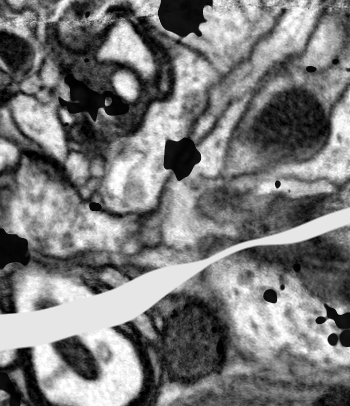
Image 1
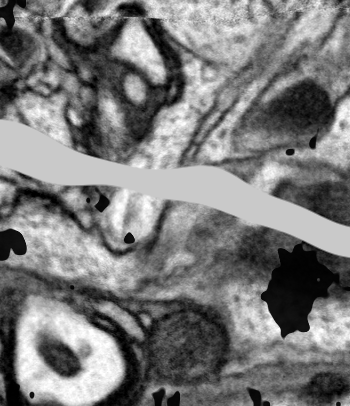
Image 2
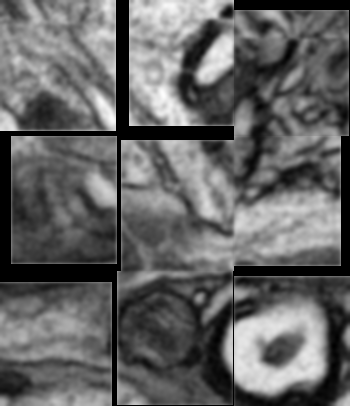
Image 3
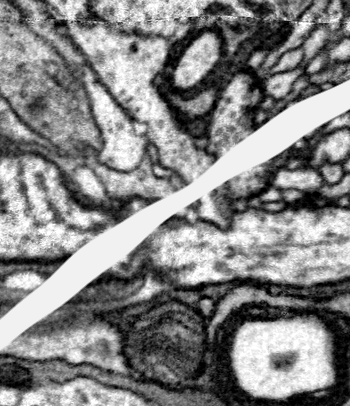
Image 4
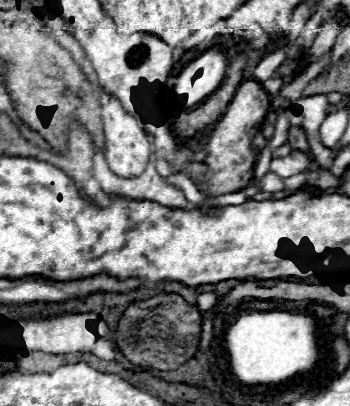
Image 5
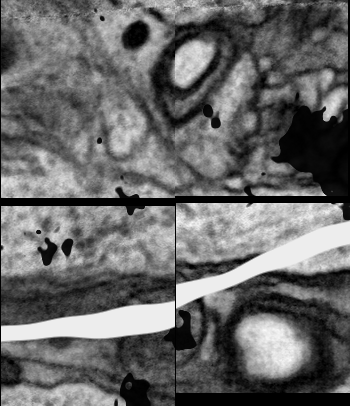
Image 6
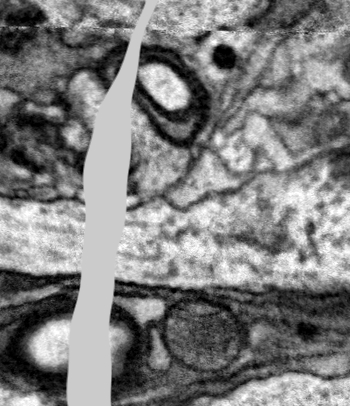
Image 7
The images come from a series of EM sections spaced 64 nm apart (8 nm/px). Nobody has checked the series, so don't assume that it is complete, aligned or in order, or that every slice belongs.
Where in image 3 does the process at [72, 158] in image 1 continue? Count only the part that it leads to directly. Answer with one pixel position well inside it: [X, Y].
[270, 177]

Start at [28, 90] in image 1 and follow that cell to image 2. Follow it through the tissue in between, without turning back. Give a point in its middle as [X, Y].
[35, 79]

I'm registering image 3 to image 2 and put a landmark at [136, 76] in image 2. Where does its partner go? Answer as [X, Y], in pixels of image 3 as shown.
[228, 76]

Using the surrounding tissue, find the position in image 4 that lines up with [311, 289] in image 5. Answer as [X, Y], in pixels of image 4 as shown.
[319, 302]

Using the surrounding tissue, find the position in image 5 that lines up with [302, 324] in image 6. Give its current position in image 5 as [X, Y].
[298, 322]

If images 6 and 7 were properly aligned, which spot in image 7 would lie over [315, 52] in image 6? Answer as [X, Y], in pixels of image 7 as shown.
[6, 74]

